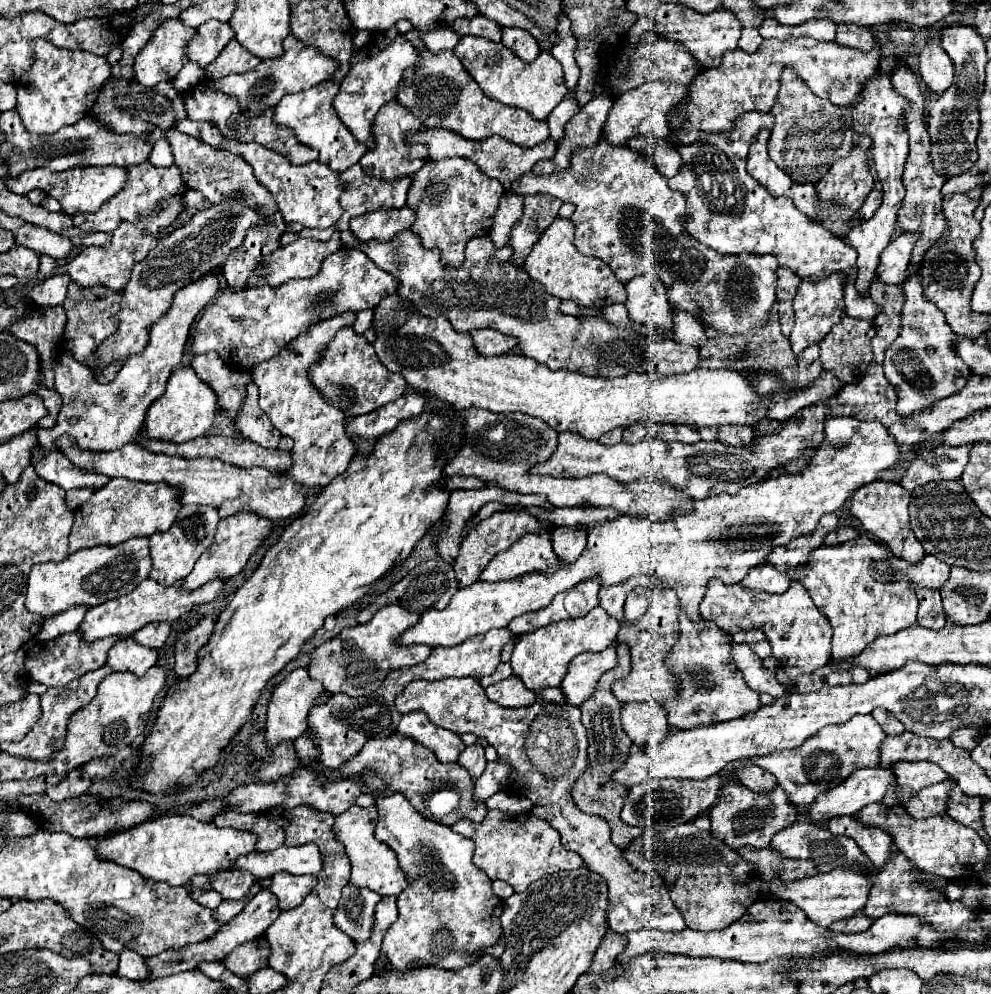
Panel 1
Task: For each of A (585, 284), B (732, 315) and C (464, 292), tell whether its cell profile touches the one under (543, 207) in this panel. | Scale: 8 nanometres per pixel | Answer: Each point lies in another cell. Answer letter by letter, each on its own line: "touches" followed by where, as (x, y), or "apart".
A: touches (538, 239)
B: touches (548, 195)
C: touches (511, 256)

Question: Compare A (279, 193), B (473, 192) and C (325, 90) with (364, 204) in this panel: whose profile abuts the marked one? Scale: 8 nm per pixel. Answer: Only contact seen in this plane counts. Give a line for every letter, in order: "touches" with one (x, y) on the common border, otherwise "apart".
A: touches (338, 199)
B: touches (408, 190)
C: touches (349, 167)

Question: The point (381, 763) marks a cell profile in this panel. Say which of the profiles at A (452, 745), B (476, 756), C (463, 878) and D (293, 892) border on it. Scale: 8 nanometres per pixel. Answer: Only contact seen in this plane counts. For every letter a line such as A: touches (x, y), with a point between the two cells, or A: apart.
A: touches (426, 747)
B: touches (466, 771)
C: touches (407, 800)
D: apart

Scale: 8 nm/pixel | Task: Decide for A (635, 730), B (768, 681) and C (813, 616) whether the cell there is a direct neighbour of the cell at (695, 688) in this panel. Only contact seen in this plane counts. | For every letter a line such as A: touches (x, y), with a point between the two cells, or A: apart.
A: touches (667, 717)
B: touches (739, 671)
C: touches (718, 625)

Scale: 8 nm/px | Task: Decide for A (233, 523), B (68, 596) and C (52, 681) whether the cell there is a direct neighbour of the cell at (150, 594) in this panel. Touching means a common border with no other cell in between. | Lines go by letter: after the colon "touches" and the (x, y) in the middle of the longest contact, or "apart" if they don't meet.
A: touches (200, 587)
B: touches (118, 597)
C: touches (92, 641)

